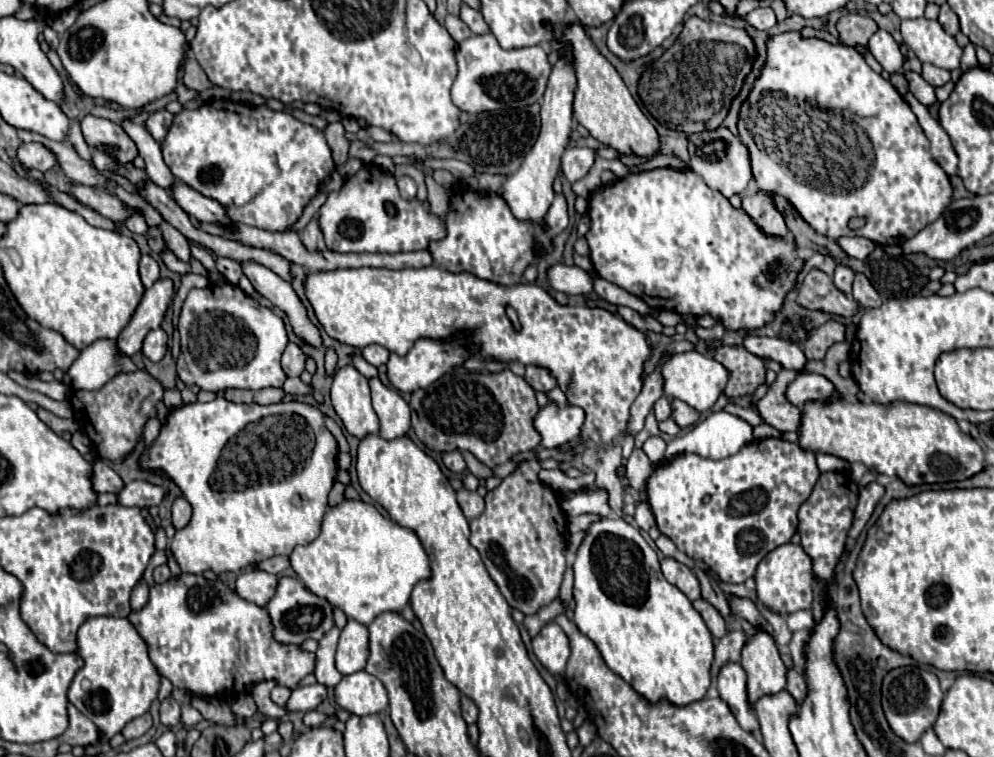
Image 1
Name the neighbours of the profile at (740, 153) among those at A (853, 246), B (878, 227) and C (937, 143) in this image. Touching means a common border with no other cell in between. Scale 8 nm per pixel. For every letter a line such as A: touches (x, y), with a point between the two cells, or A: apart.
A: apart
B: touches (748, 155)
C: apart

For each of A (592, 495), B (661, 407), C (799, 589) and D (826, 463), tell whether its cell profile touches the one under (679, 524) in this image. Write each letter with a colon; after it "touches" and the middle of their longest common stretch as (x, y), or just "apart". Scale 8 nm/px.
A: apart
B: apart
C: touches (767, 554)
D: touches (816, 463)

